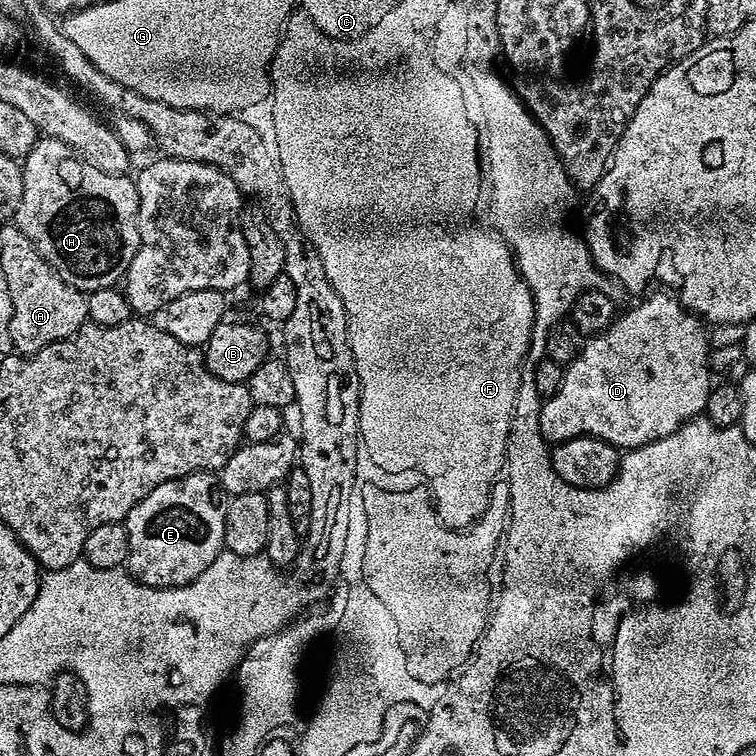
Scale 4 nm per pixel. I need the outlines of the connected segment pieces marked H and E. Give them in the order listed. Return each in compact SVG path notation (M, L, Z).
M47 138L37 139L35 146L23 157L22 167L22 202L18 202L14 223L26 238L30 238L34 250L38 250L62 282L74 286L79 292L87 294L119 285L140 245L136 225L140 203L135 179L128 174L106 174L98 170L98 166L90 166L90 162L81 160L66 142Z
M192 472L158 485L135 504L122 523L128 535L126 571L138 584L181 588L190 583L224 548L224 508L216 501L218 480L210 472Z

